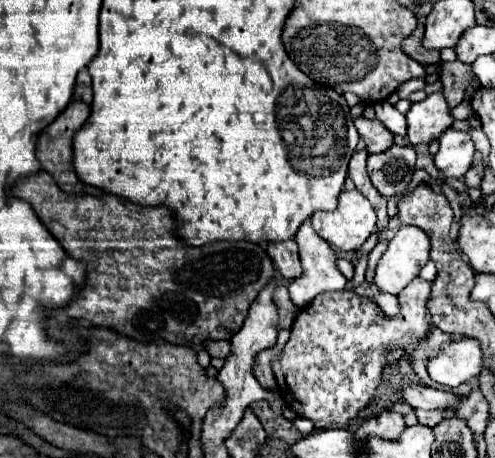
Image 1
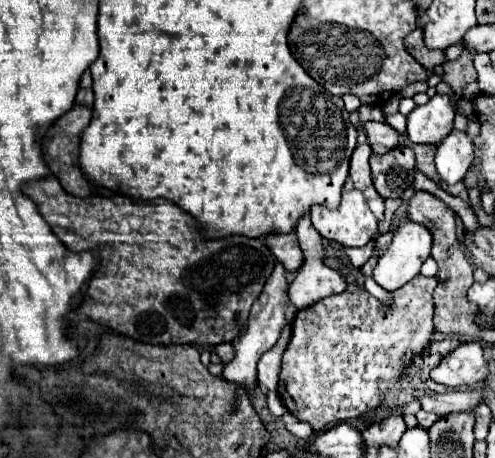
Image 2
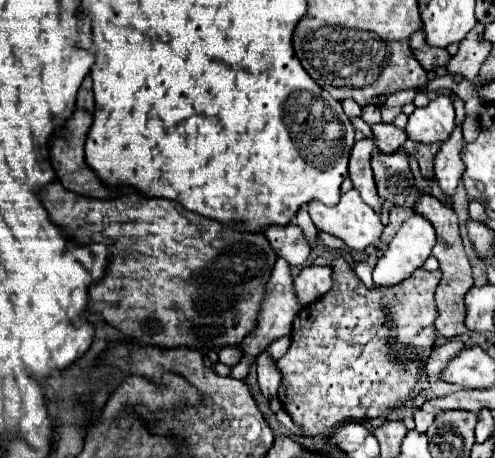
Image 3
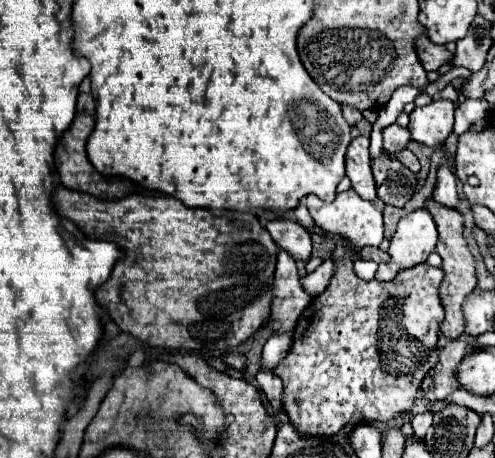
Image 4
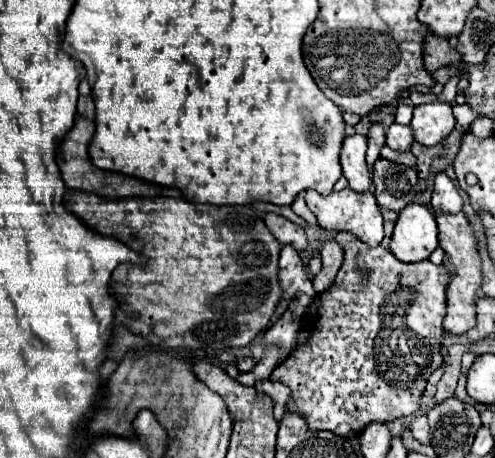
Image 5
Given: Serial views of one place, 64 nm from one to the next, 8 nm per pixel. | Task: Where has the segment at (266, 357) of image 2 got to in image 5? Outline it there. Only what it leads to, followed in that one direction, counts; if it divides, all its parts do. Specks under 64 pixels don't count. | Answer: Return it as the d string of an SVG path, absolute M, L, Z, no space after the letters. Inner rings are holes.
M262 380L262 382L256 382L256 388L262 390L264 394L268 394L268 396L272 398L276 418L286 412L286 402L288 402L288 398L290 398L290 392L288 392L288 388L286 388L284 384L272 382L272 380Z

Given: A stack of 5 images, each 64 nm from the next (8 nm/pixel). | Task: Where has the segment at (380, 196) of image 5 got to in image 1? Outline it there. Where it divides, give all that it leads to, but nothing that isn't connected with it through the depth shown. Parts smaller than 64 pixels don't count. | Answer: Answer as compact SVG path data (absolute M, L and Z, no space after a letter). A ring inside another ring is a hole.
M392 144L388 150L368 156L368 174L382 196L400 196L412 180L414 162L416 152L412 146Z

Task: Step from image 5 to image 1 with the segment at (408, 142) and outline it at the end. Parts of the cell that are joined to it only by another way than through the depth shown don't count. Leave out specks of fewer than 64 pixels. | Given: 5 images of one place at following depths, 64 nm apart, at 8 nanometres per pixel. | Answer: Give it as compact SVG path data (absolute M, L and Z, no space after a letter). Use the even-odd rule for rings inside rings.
M356 118L354 126L360 134L360 138L366 142L366 150L370 154L378 154L384 152L392 146L394 142L394 134L388 132L378 120L368 120L368 118Z

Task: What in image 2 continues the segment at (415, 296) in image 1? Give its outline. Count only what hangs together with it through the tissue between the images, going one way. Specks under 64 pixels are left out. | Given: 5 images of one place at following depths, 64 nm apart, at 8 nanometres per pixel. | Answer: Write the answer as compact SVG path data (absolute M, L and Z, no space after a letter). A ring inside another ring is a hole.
M418 274L400 290L392 292L394 296L392 306L384 306L364 288L348 284L348 288L342 294L326 296L314 302L312 306L298 310L292 324L292 338L282 358L282 370L278 382L280 400L290 410L290 414L294 414L298 420L310 422L314 432L322 432L330 426L336 426L344 420L356 418L364 412L378 408L384 398L384 392L398 386L400 374L406 372L410 360L416 354L422 354L422 350L432 340L434 332L432 292L436 284L438 278L426 278Z

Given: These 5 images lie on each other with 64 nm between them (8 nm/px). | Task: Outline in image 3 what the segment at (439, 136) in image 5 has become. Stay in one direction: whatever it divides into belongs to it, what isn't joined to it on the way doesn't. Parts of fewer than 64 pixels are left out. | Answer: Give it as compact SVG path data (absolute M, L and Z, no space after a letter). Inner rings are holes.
M438 96L428 106L416 108L408 116L406 134L414 142L444 142L454 130L454 106L450 96Z

